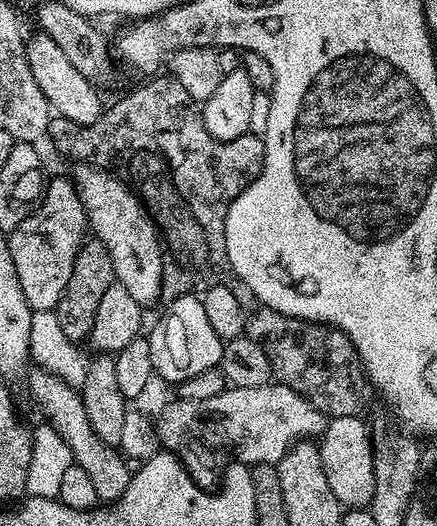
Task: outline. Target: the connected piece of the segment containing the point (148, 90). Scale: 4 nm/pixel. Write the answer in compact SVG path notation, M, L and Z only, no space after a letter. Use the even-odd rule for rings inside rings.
M169 81L169 83L146 83L143 87L138 87L135 91L130 91L127 93L123 99L118 99L114 104L107 106L105 110L103 110L99 119L96 121L92 121L91 124L77 124L76 121L69 120L68 117L64 117L62 115L55 114L53 118L51 118L50 124L48 125L48 129L46 130L46 134L48 136L49 142L54 142L54 147L59 151L62 155L67 155L70 158L70 161L74 163L90 163L94 167L105 167L115 173L121 172L123 170L124 165L118 161L118 147L137 147L137 150L134 150L130 153L130 161L128 164L129 170L132 169L134 171L138 171L138 182L136 183L136 191L137 194L143 193L146 191L146 195L141 198L143 204L150 199L150 201L145 204L145 208L150 213L151 219L157 217L160 211L164 211L164 209L168 209L166 205L168 205L168 195L190 195L190 205L194 205L194 207L204 207L204 217L206 217L206 229L208 227L216 227L216 233L218 233L218 239L216 239L216 235L214 235L214 241L216 241L216 245L214 245L214 249L220 249L220 257L226 257L226 210L230 208L231 203L234 202L234 198L242 192L242 190L248 185L252 185L252 181L256 181L256 177L261 173L262 166L264 165L264 141L257 134L254 136L254 133L247 133L245 135L241 135L240 137L236 137L230 141L222 141L217 139L216 137L212 137L212 133L208 133L208 129L204 125L204 121L202 120L199 108L195 106L192 102L190 95L187 89L184 89L183 85L180 85L178 82ZM206 209L214 209L214 217L210 217L208 213L206 213Z

